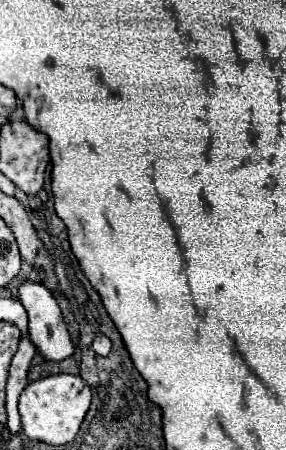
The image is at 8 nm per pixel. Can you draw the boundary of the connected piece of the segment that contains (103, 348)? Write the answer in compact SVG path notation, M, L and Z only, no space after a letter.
M98 334L98 336L94 338L94 342L92 342L92 350L94 350L98 356L108 356L108 354L110 354L110 346L112 346L112 342L110 342L110 338L104 336L104 334Z

